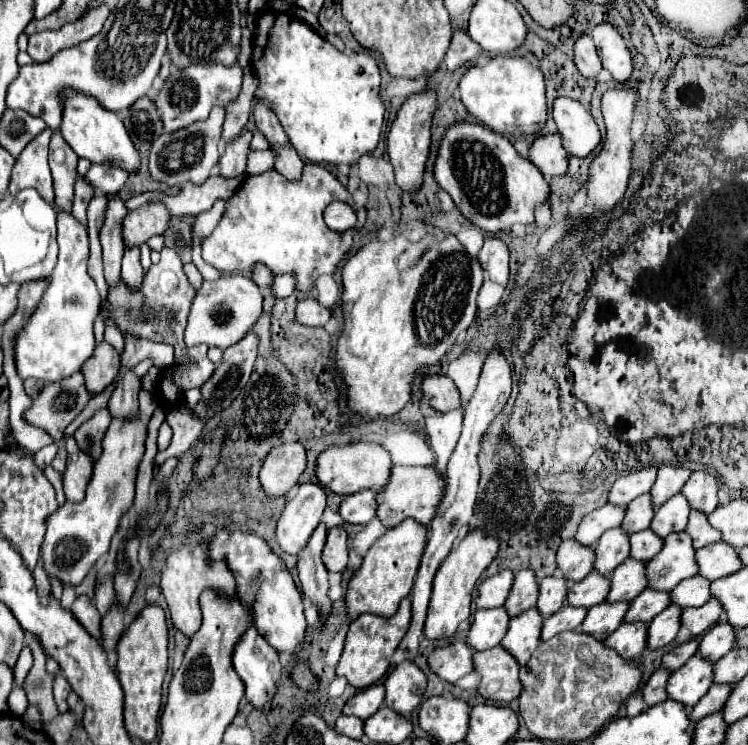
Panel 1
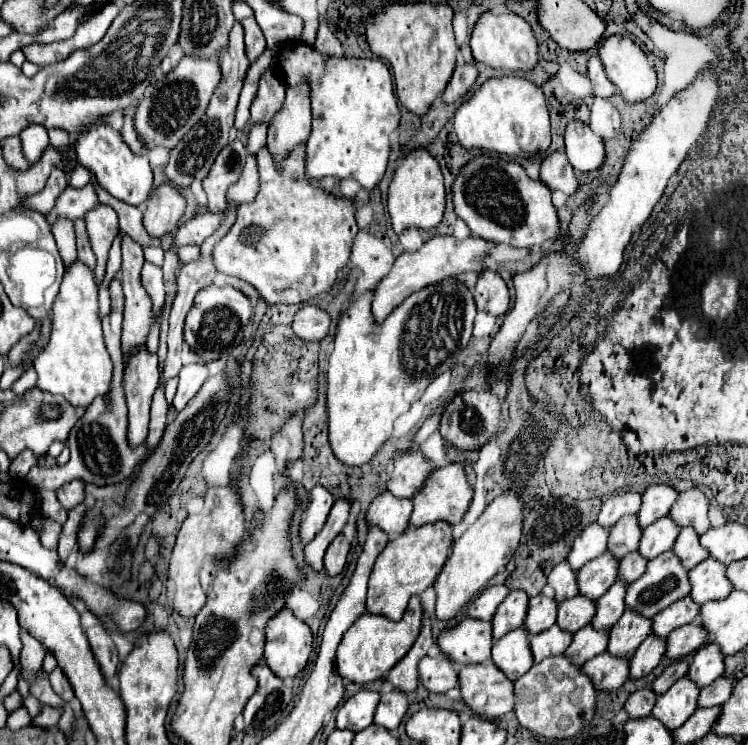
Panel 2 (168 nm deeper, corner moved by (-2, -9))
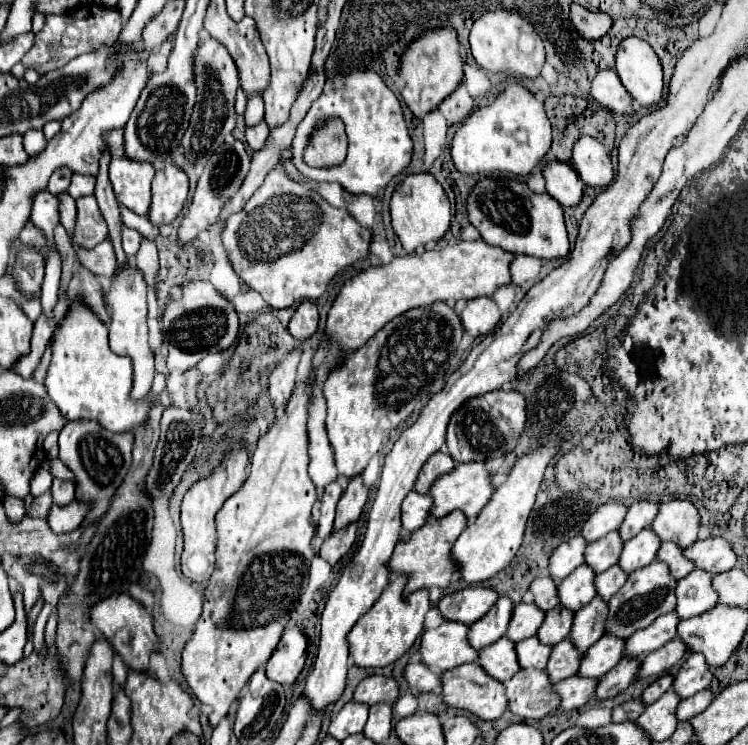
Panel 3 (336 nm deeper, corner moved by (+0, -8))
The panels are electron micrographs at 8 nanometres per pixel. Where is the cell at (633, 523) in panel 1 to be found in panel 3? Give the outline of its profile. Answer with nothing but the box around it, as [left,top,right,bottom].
[586,531,624,573]

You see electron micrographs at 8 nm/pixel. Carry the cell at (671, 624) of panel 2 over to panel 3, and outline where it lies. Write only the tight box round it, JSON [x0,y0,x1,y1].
[624,611,680,657]

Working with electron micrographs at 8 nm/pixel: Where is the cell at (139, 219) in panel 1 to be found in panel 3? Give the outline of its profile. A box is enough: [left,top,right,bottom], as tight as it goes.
[148,165,188,225]

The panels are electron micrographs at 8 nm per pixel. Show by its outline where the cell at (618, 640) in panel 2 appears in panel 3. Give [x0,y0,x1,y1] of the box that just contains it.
[578,633,626,677]

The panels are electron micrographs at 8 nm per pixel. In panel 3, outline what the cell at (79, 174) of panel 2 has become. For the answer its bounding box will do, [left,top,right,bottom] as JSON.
[68,173,94,199]

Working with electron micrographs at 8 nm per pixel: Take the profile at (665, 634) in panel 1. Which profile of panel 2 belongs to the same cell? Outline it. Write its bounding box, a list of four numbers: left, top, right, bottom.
[628,636,664,680]

